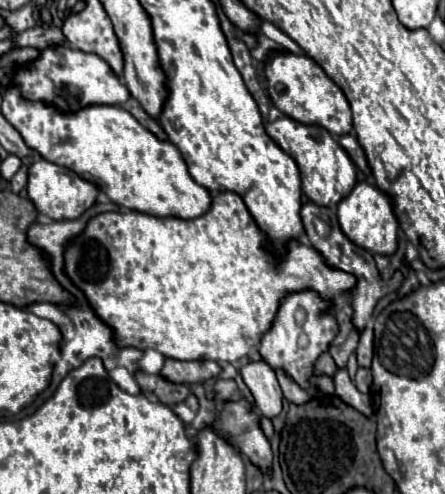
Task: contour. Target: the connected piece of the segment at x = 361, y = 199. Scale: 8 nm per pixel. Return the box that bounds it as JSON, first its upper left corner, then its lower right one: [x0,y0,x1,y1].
[337,182,397,256]

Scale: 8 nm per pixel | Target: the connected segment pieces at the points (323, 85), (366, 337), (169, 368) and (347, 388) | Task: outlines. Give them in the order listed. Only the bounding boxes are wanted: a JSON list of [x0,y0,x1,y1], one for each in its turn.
[[265,52,353,136],[357,328,373,368],[161,358,221,384],[333,368,373,416]]

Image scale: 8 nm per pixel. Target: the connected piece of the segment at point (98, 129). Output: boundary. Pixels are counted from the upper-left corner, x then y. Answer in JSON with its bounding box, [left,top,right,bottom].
[1,86,211,218]

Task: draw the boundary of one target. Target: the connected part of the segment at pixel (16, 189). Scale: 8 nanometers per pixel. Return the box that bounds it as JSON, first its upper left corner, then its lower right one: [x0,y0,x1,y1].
[10,165,27,194]

